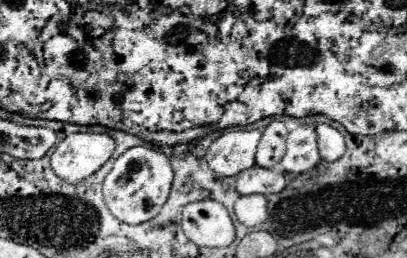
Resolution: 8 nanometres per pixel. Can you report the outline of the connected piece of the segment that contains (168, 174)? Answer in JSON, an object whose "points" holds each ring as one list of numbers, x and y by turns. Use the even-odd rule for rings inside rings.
{"points":[[132,147,114,161,112,171,106,175,104,187,102,187,104,201,110,213,116,219,128,219,128,225,150,221,160,213,162,205,166,203,172,177,174,173,168,157,164,157,160,151,150,147]]}

